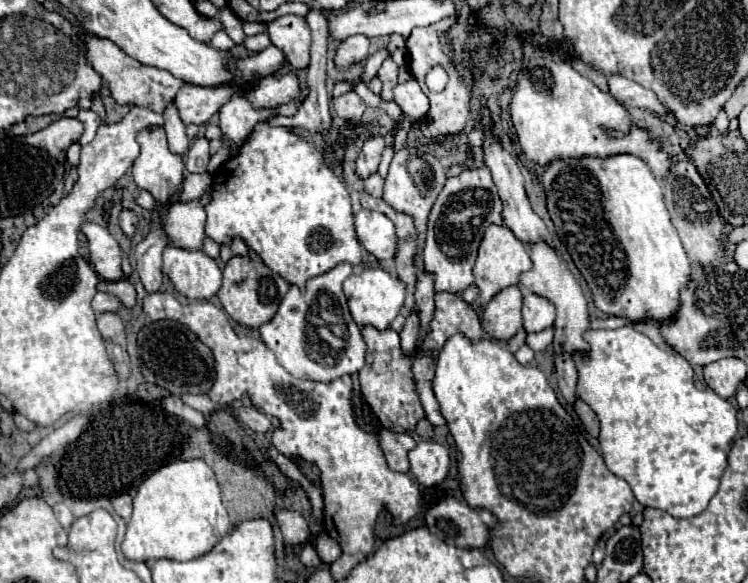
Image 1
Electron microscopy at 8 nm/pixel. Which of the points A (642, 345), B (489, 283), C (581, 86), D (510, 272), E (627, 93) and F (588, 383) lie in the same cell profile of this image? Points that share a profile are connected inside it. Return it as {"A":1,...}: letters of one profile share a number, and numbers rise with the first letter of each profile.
{"A":1,"B":2,"C":3,"D":2,"E":4,"F":1}

